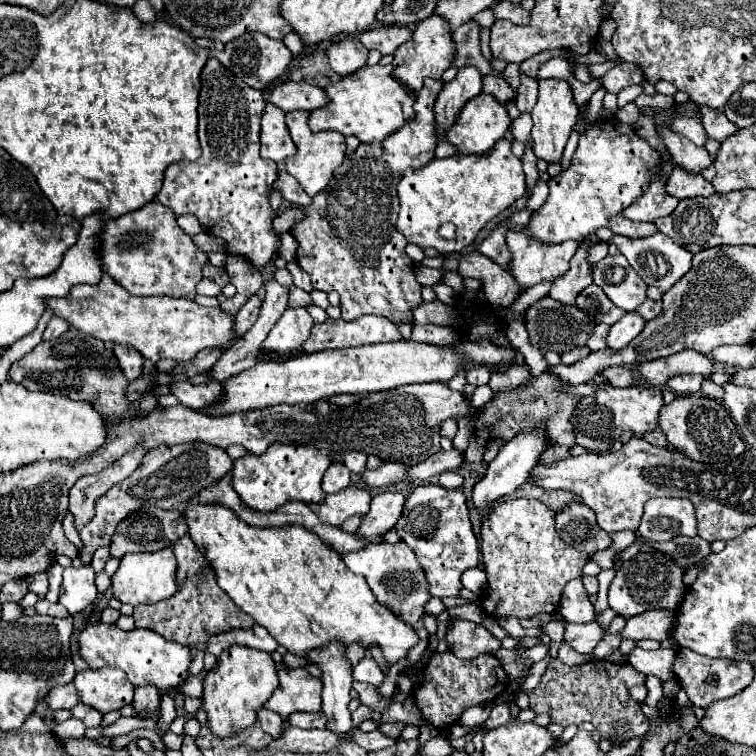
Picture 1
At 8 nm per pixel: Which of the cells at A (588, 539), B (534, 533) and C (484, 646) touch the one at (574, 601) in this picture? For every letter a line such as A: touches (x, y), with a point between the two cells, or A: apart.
A: apart
B: touches (563, 588)
C: apart

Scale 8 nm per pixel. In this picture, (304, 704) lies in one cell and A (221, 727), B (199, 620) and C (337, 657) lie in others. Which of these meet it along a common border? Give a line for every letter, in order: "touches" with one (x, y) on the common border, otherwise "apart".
A: touches (274, 689)
B: apart
C: touches (321, 692)

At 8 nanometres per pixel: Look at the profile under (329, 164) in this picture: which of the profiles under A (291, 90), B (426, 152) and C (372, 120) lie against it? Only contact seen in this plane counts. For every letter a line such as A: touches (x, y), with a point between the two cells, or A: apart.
A: touches (298, 109)
B: touches (330, 177)
C: touches (322, 130)

